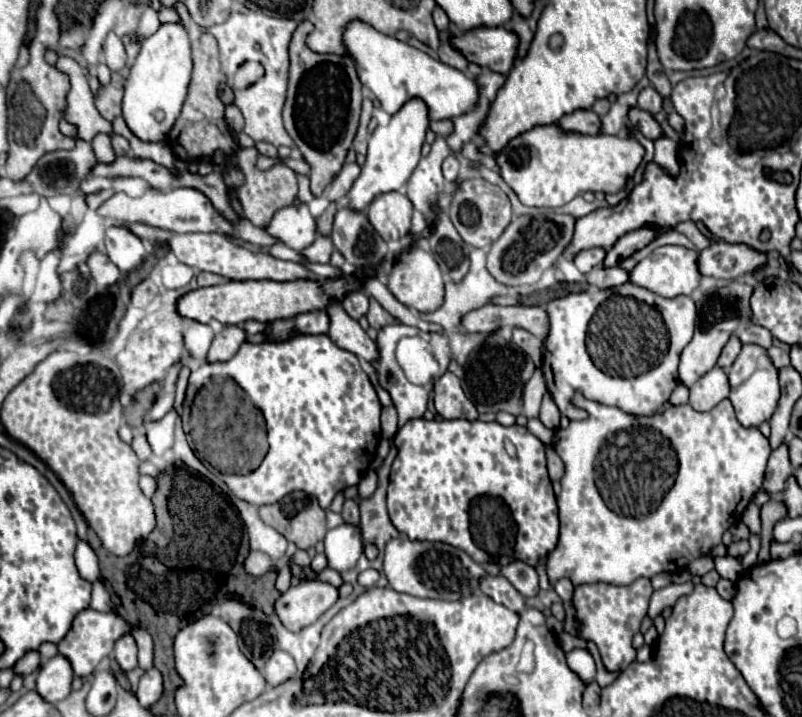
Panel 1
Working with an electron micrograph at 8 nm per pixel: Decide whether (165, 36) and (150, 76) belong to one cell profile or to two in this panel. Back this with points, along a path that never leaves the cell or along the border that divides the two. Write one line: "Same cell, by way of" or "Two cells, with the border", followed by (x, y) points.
Same cell, by way of (161, 56)

